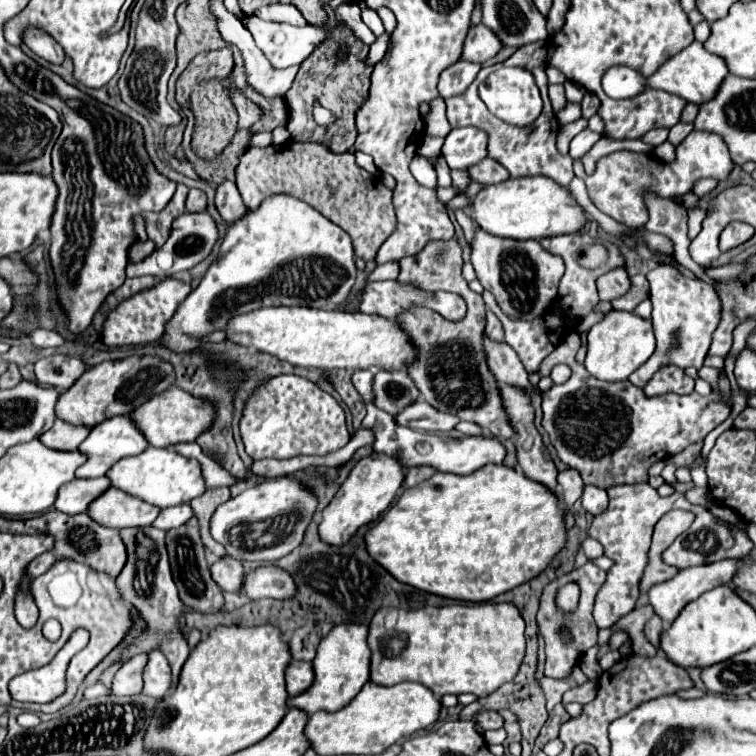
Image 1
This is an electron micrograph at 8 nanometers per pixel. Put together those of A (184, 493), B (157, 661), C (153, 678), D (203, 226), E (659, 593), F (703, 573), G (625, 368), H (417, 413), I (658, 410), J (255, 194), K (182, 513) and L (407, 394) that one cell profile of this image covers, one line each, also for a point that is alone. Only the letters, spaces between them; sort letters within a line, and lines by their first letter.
A
B C
D
E F
G
H
I
J
K
L

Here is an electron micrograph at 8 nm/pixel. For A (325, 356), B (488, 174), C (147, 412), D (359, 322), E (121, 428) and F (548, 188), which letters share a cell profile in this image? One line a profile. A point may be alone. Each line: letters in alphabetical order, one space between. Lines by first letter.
A D
B
C
E
F

